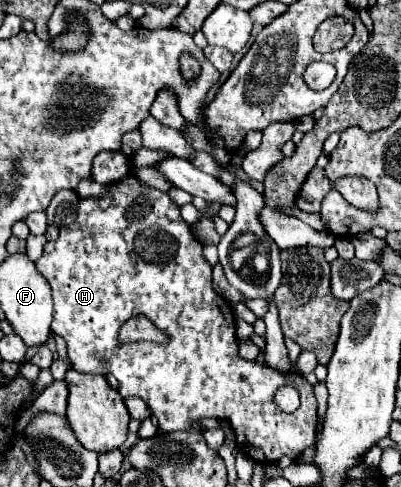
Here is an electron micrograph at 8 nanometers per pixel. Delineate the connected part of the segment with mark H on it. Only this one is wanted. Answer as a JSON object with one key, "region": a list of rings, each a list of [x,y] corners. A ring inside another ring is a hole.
{"region":[[[126,175],[122,181],[118,181],[116,185],[110,187],[110,191],[104,197],[98,199],[80,199],[80,207],[78,207],[78,217],[72,225],[62,227],[60,229],[60,237],[56,241],[46,241],[44,245],[44,255],[36,261],[38,271],[48,279],[50,287],[52,287],[52,295],[54,295],[54,321],[52,321],[52,333],[64,337],[66,345],[68,345],[68,357],[72,361],[72,369],[86,373],[86,375],[114,375],[120,383],[118,393],[122,395],[122,399],[128,397],[140,397],[148,403],[152,415],[158,419],[158,431],[162,433],[174,433],[174,431],[198,431],[204,433],[202,427],[202,419],[220,419],[220,421],[228,421],[230,427],[234,429],[236,435],[236,443],[238,449],[242,453],[248,453],[248,457],[252,457],[258,463],[270,463],[270,461],[278,461],[284,455],[292,455],[296,457],[300,451],[304,451],[308,445],[314,443],[314,435],[316,435],[316,425],[318,425],[318,415],[316,415],[316,397],[314,397],[314,387],[300,375],[300,373],[280,373],[270,369],[266,363],[260,361],[244,361],[238,355],[238,341],[236,341],[236,321],[234,321],[234,313],[228,301],[224,301],[224,297],[220,297],[214,287],[212,287],[212,265],[206,261],[206,257],[202,255],[202,243],[192,235],[190,225],[180,217],[180,207],[174,205],[170,201],[170,197],[162,191],[156,189],[148,189],[142,187],[140,183],[136,183],[134,175]],[[136,313],[144,313],[148,315],[160,329],[166,329],[166,333],[170,335],[170,343],[166,345],[158,345],[152,341],[134,341],[134,343],[120,343],[118,341],[118,331],[120,327],[134,317]],[[282,385],[292,385],[294,389],[298,389],[300,393],[300,407],[294,413],[284,413],[276,407],[274,403],[274,391]]]}

